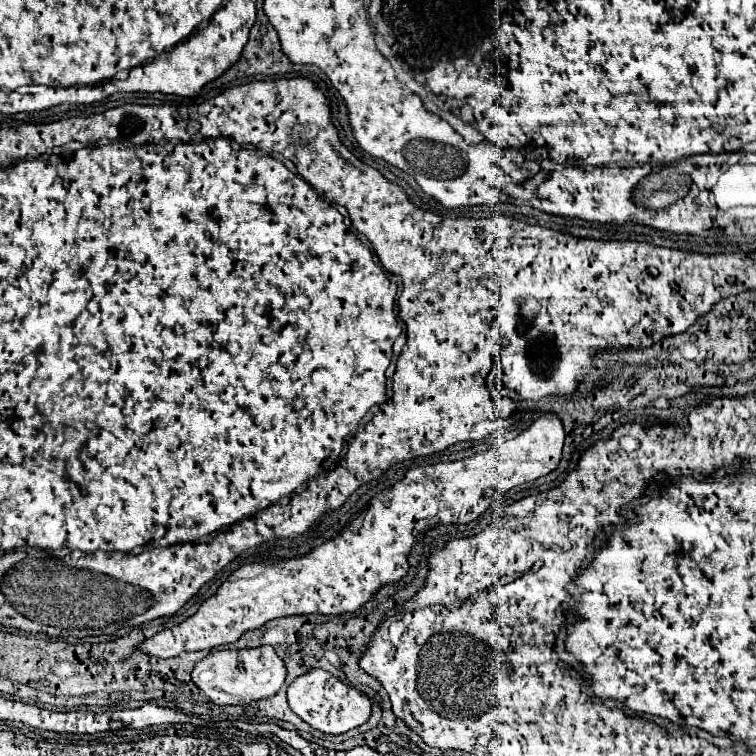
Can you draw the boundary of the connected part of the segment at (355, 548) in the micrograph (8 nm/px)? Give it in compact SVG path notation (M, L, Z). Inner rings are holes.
M546 414L514 440L492 446L482 454L458 462L442 462L434 466L410 468L398 484L378 492L366 510L360 530L344 528L334 540L314 548L304 558L284 560L276 564L254 562L234 572L200 610L174 626L148 638L140 650L158 658L172 658L182 652L212 650L222 644L236 642L242 632L260 628L268 620L300 616L300 614L354 614L386 584L400 582L408 570L408 556L416 544L412 526L418 520L436 524L470 524L490 504L492 496L500 496L514 486L532 482L558 468L564 444L562 422Z

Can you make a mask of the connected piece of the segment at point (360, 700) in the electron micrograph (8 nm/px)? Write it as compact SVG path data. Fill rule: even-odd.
M322 668L308 670L306 674L298 676L290 684L288 704L294 714L298 714L306 724L310 724L312 728L316 728L324 734L344 734L356 726L368 722L368 718L372 714L372 700L364 692L340 682L336 676L332 676L330 672L326 672Z

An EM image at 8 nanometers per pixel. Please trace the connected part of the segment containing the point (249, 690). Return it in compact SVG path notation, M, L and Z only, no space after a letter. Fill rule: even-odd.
M272 646L244 648L244 650L216 650L196 664L192 670L192 682L220 706L248 705L260 699L278 694L286 680L286 666Z

